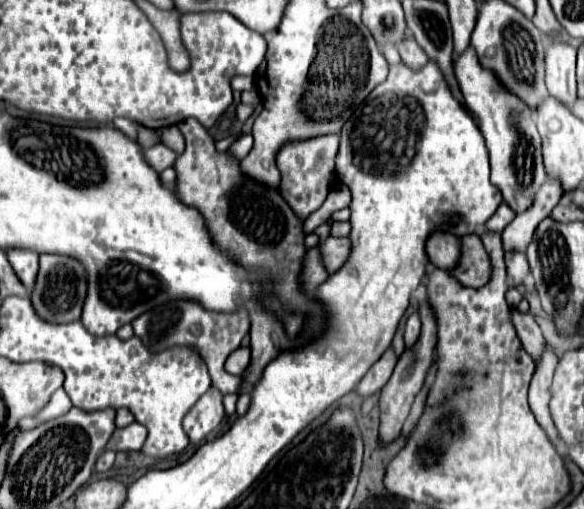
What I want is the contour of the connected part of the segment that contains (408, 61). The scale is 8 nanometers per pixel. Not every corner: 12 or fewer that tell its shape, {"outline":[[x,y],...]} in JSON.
{"outline":[[413,37],[399,43],[399,55],[411,69],[421,69],[429,57]]}

